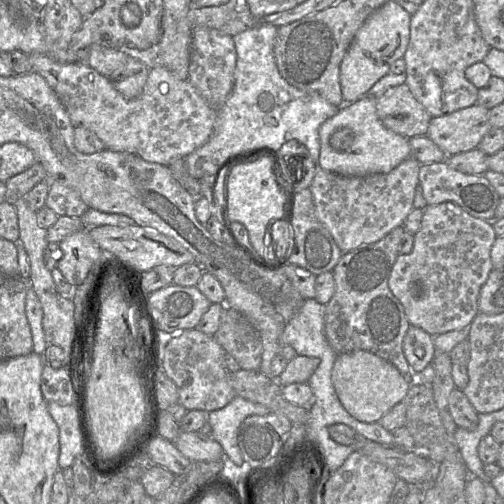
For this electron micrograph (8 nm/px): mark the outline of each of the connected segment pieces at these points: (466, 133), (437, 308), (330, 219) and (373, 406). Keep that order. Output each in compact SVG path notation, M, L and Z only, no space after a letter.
M475 103L449 114L432 117L426 136L447 156L473 150L492 128L489 110Z
M454 202L427 205L423 209L412 251L399 254L388 278L389 288L402 304L410 325L421 328L432 337L471 325L479 313L480 290L493 269L490 252L496 238L492 221L476 218Z
M409 157L388 173L362 177L343 176L317 167L309 187L316 216L343 253L362 244L375 243L394 228L404 224L414 208L420 165L414 157Z
M364 350L337 355L331 380L345 410L356 420L364 423L378 422L390 409L404 399L410 387L395 366Z

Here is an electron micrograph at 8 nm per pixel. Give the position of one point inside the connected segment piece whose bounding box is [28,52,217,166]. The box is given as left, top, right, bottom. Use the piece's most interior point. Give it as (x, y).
(169, 120)

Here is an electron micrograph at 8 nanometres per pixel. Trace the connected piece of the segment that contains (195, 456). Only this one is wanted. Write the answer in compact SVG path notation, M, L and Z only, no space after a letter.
M180 429L175 446L190 461L219 461L225 457L221 445L199 431L184 432Z

